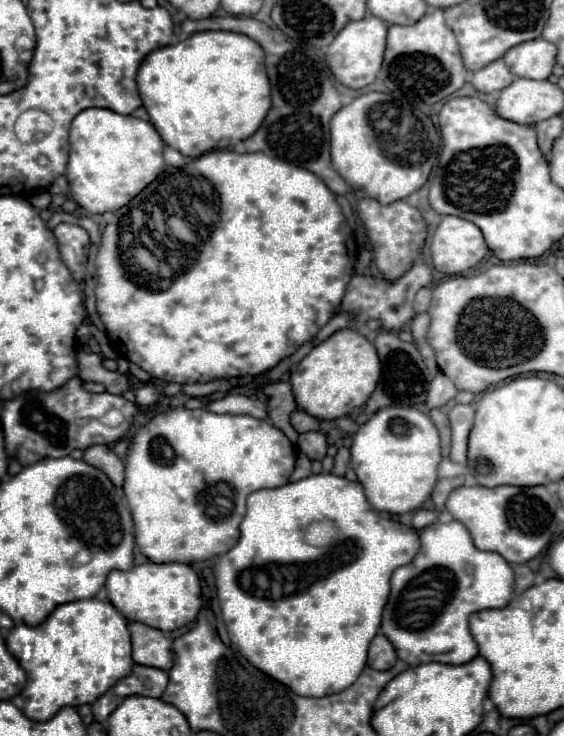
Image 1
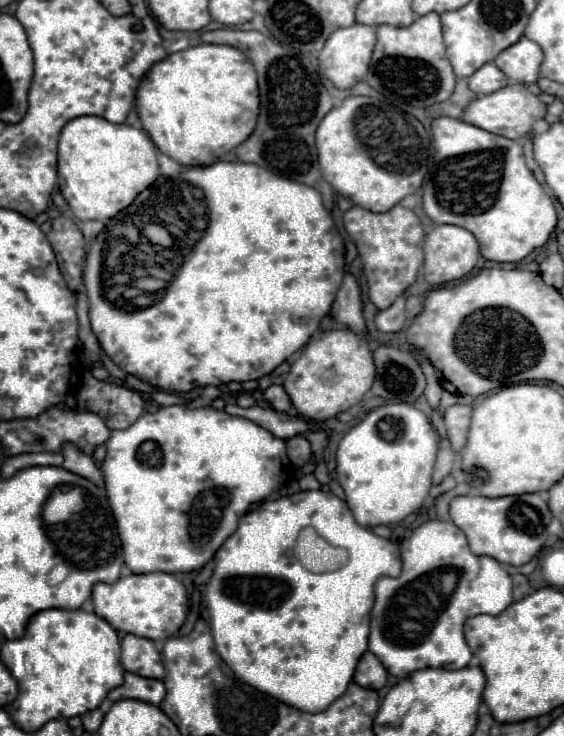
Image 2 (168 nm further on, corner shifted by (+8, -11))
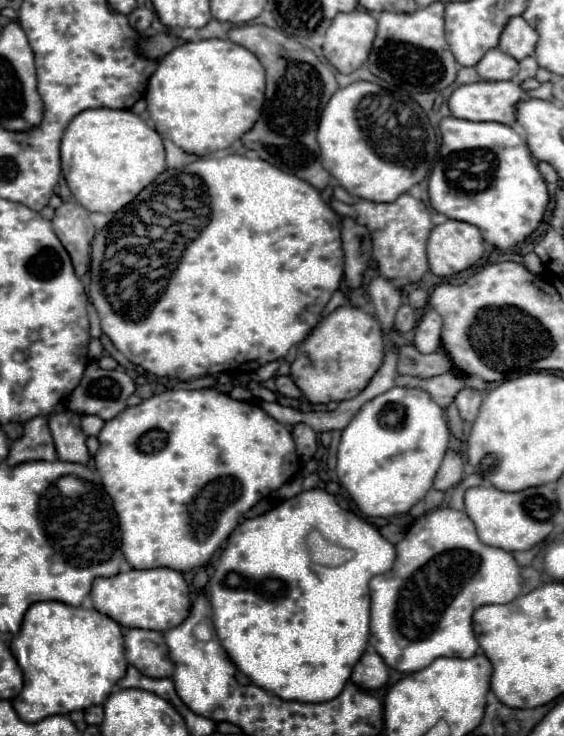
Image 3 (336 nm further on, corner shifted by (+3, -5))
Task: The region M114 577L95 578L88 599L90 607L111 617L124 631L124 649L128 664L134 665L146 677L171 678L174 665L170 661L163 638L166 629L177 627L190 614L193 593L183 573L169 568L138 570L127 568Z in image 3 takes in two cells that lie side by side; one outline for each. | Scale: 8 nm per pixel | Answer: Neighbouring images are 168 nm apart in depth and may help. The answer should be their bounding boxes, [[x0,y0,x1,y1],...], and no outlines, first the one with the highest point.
[[88,568,193,632],[124,628,174,678]]

